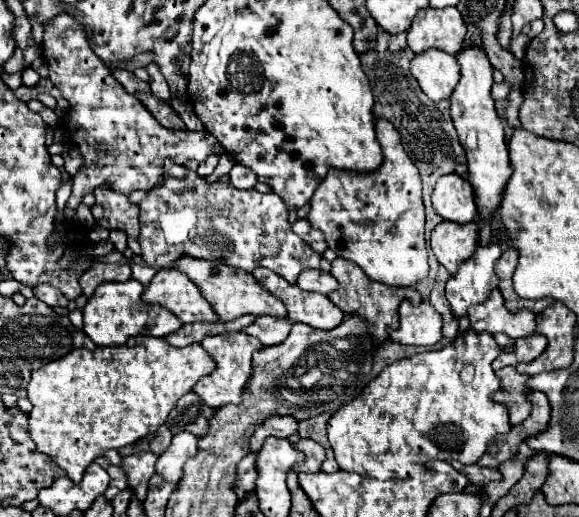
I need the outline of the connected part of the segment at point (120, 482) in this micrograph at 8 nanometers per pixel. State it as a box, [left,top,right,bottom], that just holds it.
[105,465,127,499]

